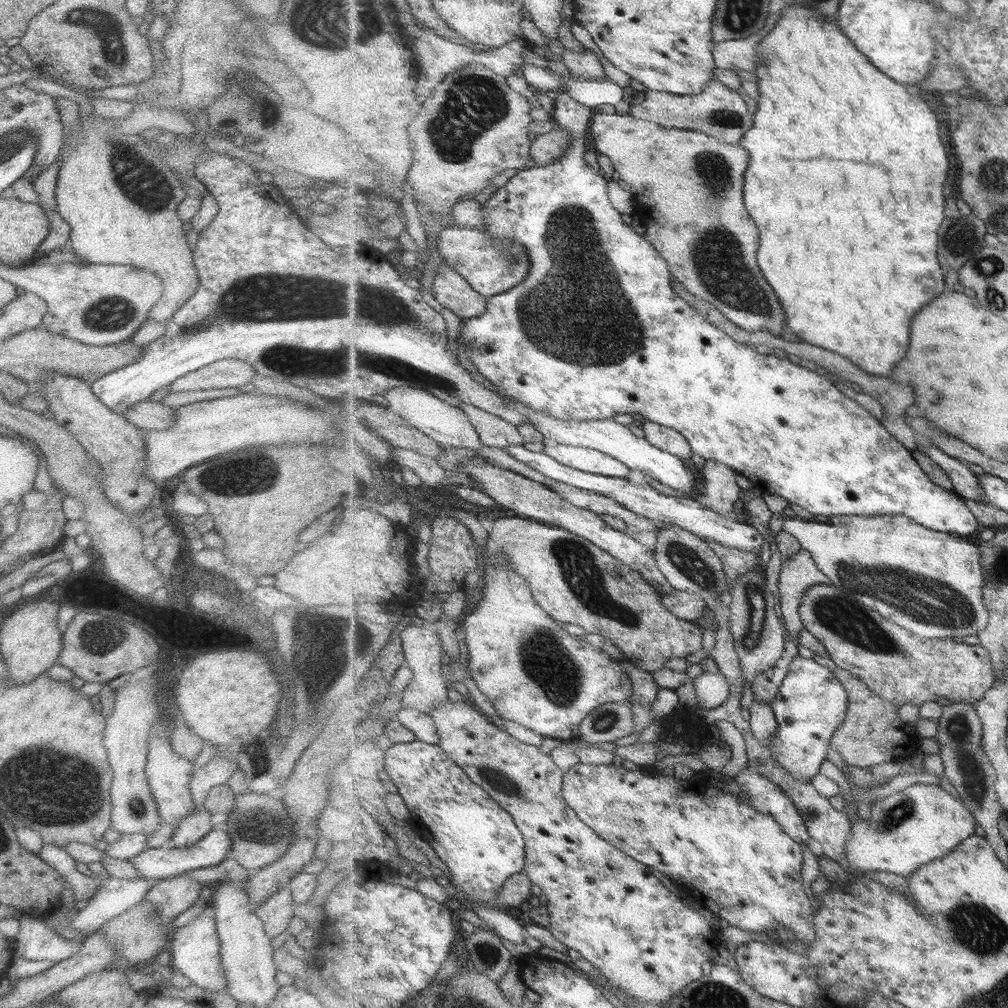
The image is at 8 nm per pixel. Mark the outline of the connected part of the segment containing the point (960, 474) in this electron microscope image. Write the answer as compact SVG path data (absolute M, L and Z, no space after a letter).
M935 443L922 444L919 451L925 453L947 471L955 486L955 491L960 497L989 504L983 500L984 489L982 489L982 481L980 481L980 472L974 472L970 469L969 464L949 456Z

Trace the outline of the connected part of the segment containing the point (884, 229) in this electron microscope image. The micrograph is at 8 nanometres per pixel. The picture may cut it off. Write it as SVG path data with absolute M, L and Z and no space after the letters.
M794 4L790 8L784 10L784 18L780 20L776 32L772 32L772 36L768 35L759 44L759 53L763 60L759 64L758 72L760 82L758 82L760 88L761 97L758 100L757 113L755 114L755 126L754 130L747 132L744 140L741 142L744 148L748 149L750 156L752 156L752 164L750 164L750 170L748 170L748 186L746 186L746 200L748 200L748 208L752 208L752 216L756 216L756 222L760 224L760 230L762 230L762 250L760 250L760 264L768 280L772 280L772 286L776 288L776 292L780 292L780 298L783 300L784 306L787 308L787 313L789 316L788 322L790 329L792 329L802 340L806 340L808 343L820 346L822 348L828 349L829 351L836 352L842 356L848 357L853 360L858 366L861 366L864 370L871 372L875 375L882 375L887 377L892 377L895 369L895 364L898 364L902 359L906 358L906 355L911 350L911 338L912 338L912 320L914 316L924 308L928 306L934 298L942 296L948 290L946 286L946 276L944 275L944 270L940 266L939 259L939 246L938 240L940 240L940 228L948 219L946 216L946 182L950 178L950 156L948 156L948 148L942 140L942 122L940 122L940 116L932 110L932 106L924 100L924 98L918 98L914 96L914 89L902 84L896 80L893 80L886 73L882 72L880 68L876 68L872 64L872 59L864 52L858 50L858 46L846 36L846 32L840 28L839 24L830 24L824 14L812 10L812 8L806 8L804 4Z

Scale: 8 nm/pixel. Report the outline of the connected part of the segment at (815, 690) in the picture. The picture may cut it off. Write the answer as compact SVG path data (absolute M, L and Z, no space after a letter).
M802 655L792 663L773 705L781 729L770 746L791 775L812 782L820 772L822 764L828 760L828 750L834 745L834 735L846 720L849 702L843 680L830 668Z

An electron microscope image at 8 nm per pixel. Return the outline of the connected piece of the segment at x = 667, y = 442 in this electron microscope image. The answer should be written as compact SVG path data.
M648 421L644 424L643 430L652 445L658 446L682 460L691 459L692 454L695 454L688 437L674 428L667 428L656 422Z

